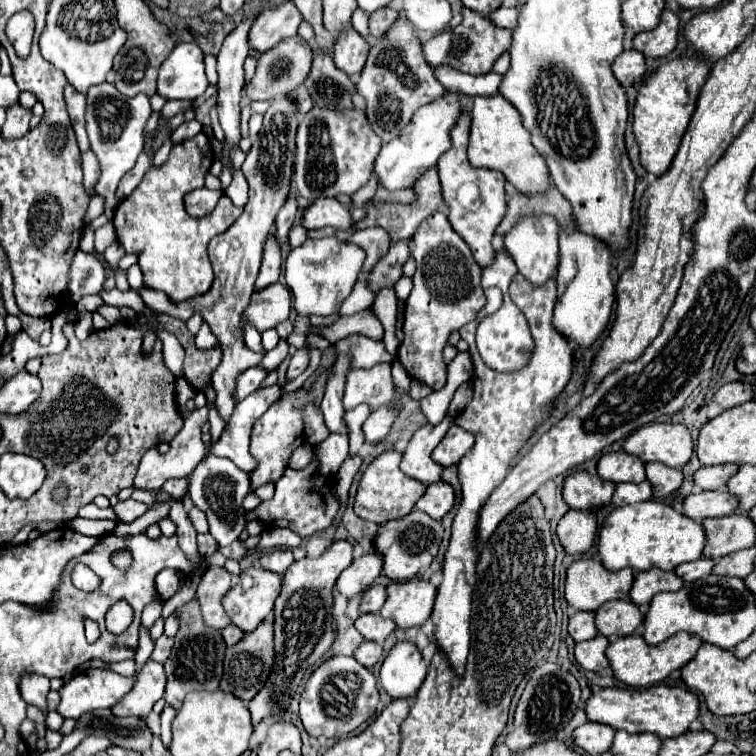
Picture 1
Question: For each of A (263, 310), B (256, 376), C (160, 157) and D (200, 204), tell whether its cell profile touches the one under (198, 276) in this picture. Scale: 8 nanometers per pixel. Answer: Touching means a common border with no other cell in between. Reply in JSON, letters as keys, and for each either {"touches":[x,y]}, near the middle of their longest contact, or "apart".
{"A":"apart","B":"apart","C":{"touches":[167,158]},"D":{"touches":[197,216]}}

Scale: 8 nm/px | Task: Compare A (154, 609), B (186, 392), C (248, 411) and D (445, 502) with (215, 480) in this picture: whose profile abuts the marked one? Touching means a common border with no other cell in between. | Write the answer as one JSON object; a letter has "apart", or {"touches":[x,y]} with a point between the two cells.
{"A":"apart","B":"apart","C":{"touches":[230,460]},"D":"apart"}

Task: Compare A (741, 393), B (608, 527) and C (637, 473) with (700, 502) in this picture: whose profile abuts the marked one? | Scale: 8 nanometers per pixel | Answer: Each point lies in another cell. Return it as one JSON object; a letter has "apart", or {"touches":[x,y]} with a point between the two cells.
{"A":"apart","B":{"touches":[691,518]},"C":"apart"}

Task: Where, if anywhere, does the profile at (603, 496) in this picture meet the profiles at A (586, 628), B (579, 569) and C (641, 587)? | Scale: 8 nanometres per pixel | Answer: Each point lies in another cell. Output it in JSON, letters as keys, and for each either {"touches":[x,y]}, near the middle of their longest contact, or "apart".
{"A":"apart","B":"apart","C":"apart"}

